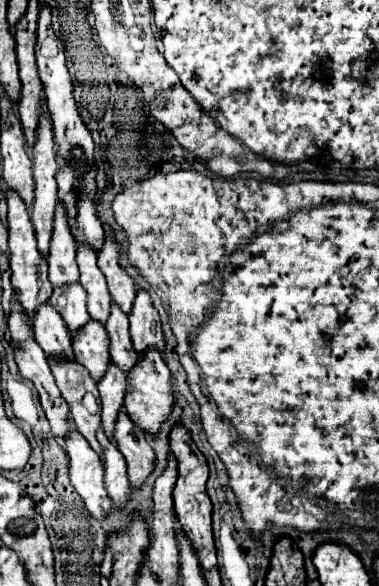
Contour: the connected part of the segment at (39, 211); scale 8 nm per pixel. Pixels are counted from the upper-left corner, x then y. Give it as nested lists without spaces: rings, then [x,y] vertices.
[[[44,113],[40,119],[36,145],[32,149],[34,153],[34,181],[36,181],[36,197],[32,203],[32,225],[36,229],[38,237],[38,251],[46,257],[50,249],[50,237],[52,237],[52,219],[56,209],[56,173],[58,173],[58,161],[54,151],[54,135],[52,135],[52,123],[50,115]]]

